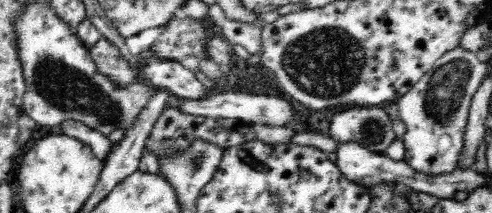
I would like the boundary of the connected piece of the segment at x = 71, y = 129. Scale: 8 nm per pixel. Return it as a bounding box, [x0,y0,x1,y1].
[57,120,116,164]

